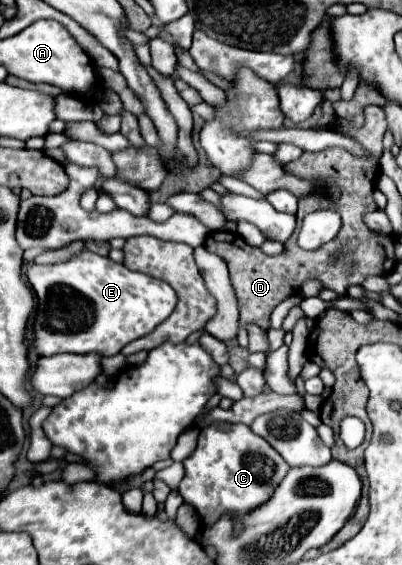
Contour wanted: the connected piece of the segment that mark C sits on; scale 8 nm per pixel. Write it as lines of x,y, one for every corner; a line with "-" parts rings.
214,421
202,427
198,447
184,459
184,469
186,475
180,481
178,493
186,503
196,507
202,525
210,525
226,511
238,511
238,515
242,515
258,507
258,503
264,503
290,467
270,443
256,435
248,425

